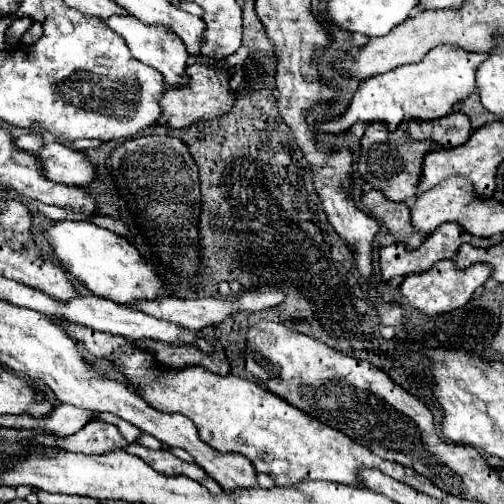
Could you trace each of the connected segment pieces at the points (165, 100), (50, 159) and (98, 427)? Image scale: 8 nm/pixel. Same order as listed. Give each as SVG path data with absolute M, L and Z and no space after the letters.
M215 60L207 62L197 62L193 66L187 66L189 74L189 84L185 88L167 88L163 98L161 98L161 124L167 124L169 128L185 128L191 126L193 122L199 120L213 120L219 118L221 114L229 112L231 106L235 104L233 92L229 88L229 72L227 68L219 68Z
M59 142L45 144L43 150L37 152L37 158L43 166L45 176L53 182L67 186L85 186L97 178L95 166L83 152Z
M100 420L87 423L81 430L71 436L55 437L53 435L39 434L36 440L40 444L58 446L74 453L99 455L121 450L129 442L121 436L115 424L107 424Z

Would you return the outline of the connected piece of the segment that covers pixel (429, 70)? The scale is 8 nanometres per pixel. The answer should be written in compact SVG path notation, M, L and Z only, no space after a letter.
M437 46L431 52L427 52L419 62L399 66L391 72L385 72L385 74L373 76L373 78L361 82L355 96L353 96L351 106L345 112L345 116L335 120L335 122L321 124L319 130L323 130L323 132L345 132L359 120L361 122L385 122L389 126L389 130L395 130L403 120L411 120L411 118L435 120L435 118L447 116L447 114L453 112L453 106L457 102L463 102L465 98L469 98L477 90L475 72L477 72L481 60L487 60L487 56L485 54L475 54L475 52L465 52L465 50L453 50L449 46Z

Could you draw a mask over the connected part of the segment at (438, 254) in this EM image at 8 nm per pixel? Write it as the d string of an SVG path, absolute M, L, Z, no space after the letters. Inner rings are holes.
M445 222L445 224L441 224L417 250L407 250L407 246L401 244L401 242L381 248L381 272L383 272L383 280L389 282L389 280L393 280L393 278L397 278L397 276L407 276L407 274L415 274L415 272L425 272L425 270L429 270L429 266L433 266L433 264L439 262L439 260L455 258L459 246L463 244L463 240L469 242L469 244L473 244L473 246L485 246L485 248L493 244L489 238L477 238L477 236L465 232L459 224Z

